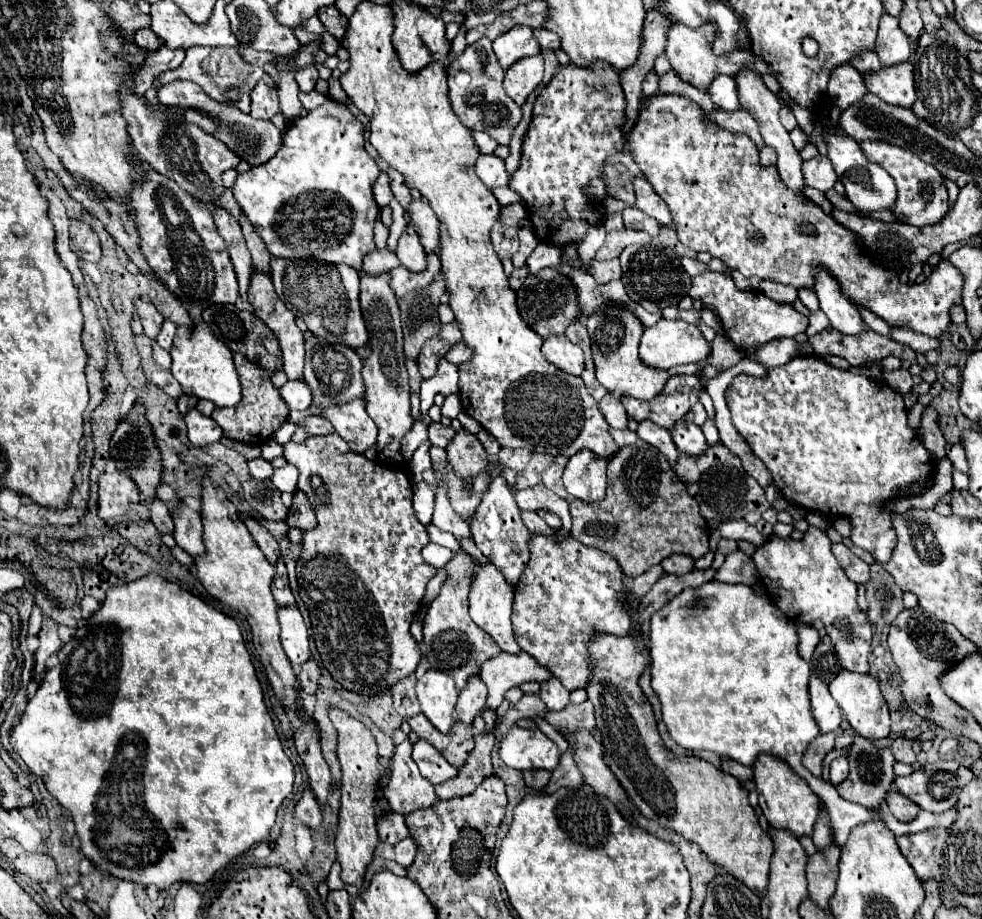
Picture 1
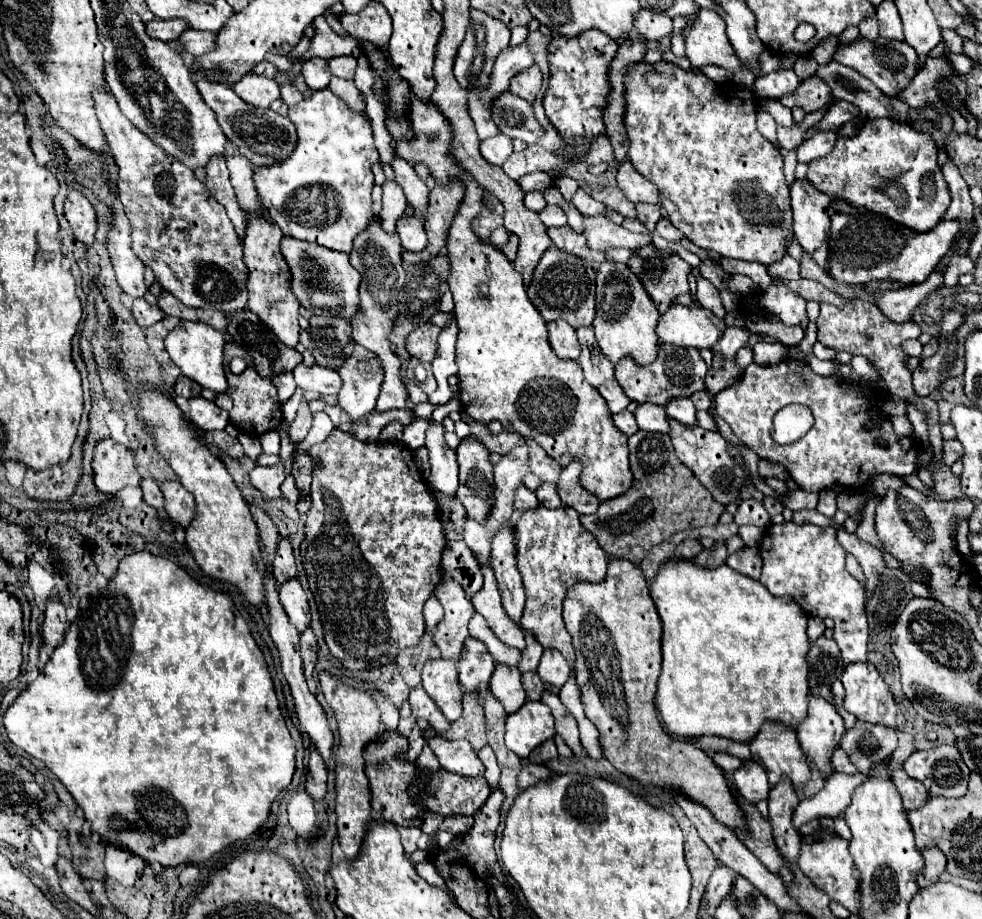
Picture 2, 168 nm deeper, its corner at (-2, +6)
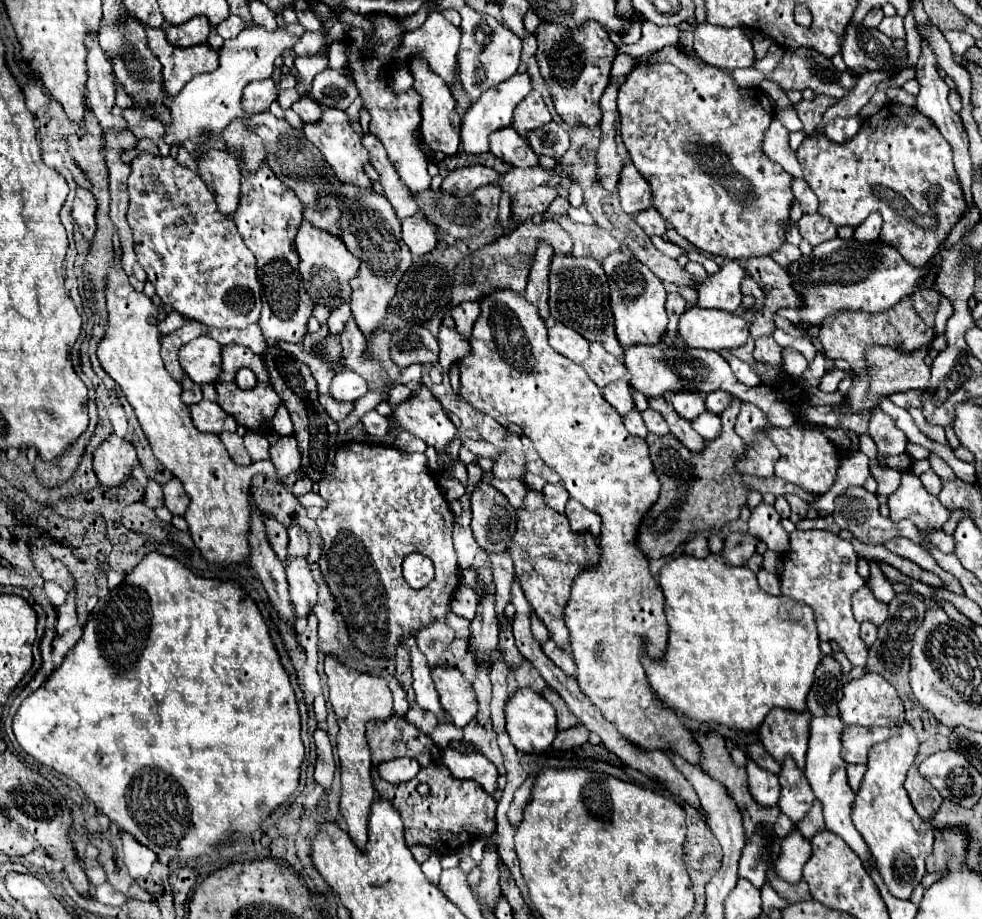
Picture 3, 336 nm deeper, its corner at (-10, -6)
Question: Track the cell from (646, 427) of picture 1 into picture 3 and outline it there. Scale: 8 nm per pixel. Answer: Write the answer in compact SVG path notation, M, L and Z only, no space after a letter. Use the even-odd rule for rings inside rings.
M646 408L642 412L642 418L644 418L644 424L648 428L648 432L654 432L654 434L668 434L668 424L666 420L652 408Z

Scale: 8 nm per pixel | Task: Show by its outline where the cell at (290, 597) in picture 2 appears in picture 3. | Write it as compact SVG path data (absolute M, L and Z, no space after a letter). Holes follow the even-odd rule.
M306 558L286 560L286 574L290 584L290 600L296 608L296 616L308 616L308 612L316 606L316 582L312 578L312 570Z

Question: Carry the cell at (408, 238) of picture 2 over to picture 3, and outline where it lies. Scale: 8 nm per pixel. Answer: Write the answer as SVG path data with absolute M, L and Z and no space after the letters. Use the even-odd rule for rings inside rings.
M414 214L402 220L402 240L414 254L428 254L436 248L436 226L430 224L422 214Z

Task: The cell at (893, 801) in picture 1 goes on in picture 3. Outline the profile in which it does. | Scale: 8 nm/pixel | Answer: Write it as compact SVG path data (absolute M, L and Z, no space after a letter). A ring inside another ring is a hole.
M916 764L908 770L906 790L908 790L908 796L910 796L916 812L922 818L932 818L942 804L942 796L932 788L932 784L928 784L928 780L924 780L920 776Z

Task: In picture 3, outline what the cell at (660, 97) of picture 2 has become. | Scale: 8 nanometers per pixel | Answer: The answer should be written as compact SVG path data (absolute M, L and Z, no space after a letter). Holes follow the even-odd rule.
M664 46L662 50L652 52L648 60L640 62L638 66L634 66L632 72L624 78L624 82L618 88L618 112L620 112L620 118L622 118L622 140L624 140L624 144L626 144L628 152L630 152L630 158L632 158L636 170L650 184L652 204L676 228L676 232L680 236L690 240L702 252L720 254L720 256L726 256L726 258L732 258L732 260L746 260L746 258L752 258L752 256L770 256L772 252L776 252L780 248L780 244L784 244L784 240L786 240L784 234L786 234L786 228L788 228L790 204L794 200L792 188L790 188L792 176L788 176L788 172L784 172L776 162L772 162L762 152L764 130L768 128L768 124L774 118L774 106L770 104L768 96L762 90L742 88L742 86L738 86L734 82L730 72L726 72L722 68L708 66L708 64L700 62L696 56L682 52L678 46Z

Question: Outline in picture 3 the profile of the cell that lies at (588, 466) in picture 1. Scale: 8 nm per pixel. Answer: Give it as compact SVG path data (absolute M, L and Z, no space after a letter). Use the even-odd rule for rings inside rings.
M570 500L564 514L570 520L572 532L588 532L594 538L600 536L600 516L596 512L590 512L588 508L584 508L580 502Z

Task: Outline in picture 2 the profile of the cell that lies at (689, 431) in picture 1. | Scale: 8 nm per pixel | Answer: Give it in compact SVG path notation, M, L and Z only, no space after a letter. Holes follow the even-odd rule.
M680 398L680 400L672 400L668 406L666 406L666 414L684 424L684 426L696 426L696 408L692 404L690 398Z

